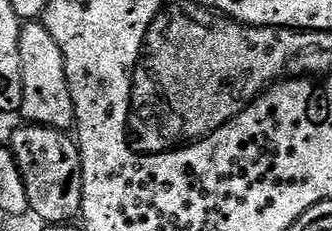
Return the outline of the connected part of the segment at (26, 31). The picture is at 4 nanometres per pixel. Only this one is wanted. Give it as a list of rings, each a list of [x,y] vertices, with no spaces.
[[[34,20],[22,25],[19,36],[19,56],[23,72],[23,104],[19,114],[26,123],[35,126],[50,126],[56,130],[68,131],[75,122],[73,97],[69,91],[67,68],[63,52],[45,27],[44,21]]]

